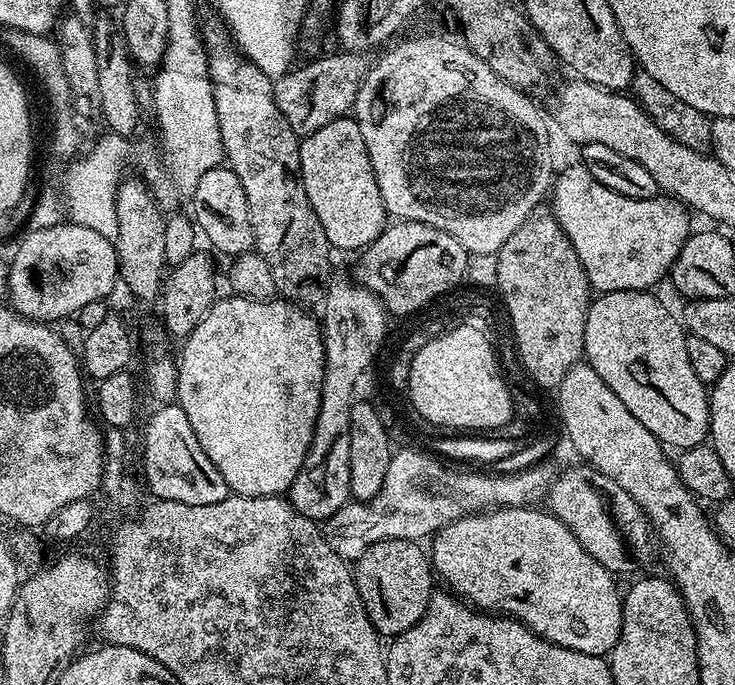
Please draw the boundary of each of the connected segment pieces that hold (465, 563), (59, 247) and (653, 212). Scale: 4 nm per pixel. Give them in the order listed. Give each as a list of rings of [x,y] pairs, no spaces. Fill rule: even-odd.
[[[536,506],[527,508],[493,508],[487,512],[477,512],[470,516],[463,516],[460,520],[455,520],[446,525],[440,532],[435,533],[431,537],[430,545],[430,563],[434,569],[435,575],[445,580],[447,591],[455,594],[457,597],[463,598],[471,607],[489,614],[499,614],[508,616],[512,620],[517,620],[519,624],[525,624],[535,636],[540,636],[544,640],[549,640],[551,644],[557,644],[559,648],[569,648],[570,650],[578,650],[582,654],[590,654],[591,656],[607,657],[611,653],[612,647],[618,642],[620,631],[622,630],[622,603],[621,589],[616,589],[613,573],[608,571],[606,566],[602,566],[602,562],[598,562],[590,554],[586,554],[586,550],[582,546],[582,542],[578,542],[578,538],[574,538],[574,534],[570,534],[570,530],[564,525],[559,518],[552,515],[547,510],[541,510]]]
[[[61,222],[48,229],[33,227],[28,231],[19,237],[20,245],[10,256],[8,265],[6,296],[10,307],[20,316],[27,320],[60,322],[75,317],[82,306],[90,302],[111,297],[112,287],[118,284],[113,241],[102,238],[102,234],[90,230],[90,226],[78,226],[71,222]]]
[[[575,162],[569,168],[559,169],[554,183],[550,189],[550,207],[556,215],[556,221],[562,226],[566,238],[574,246],[578,258],[588,275],[589,285],[597,293],[617,292],[618,290],[645,290],[655,289],[655,284],[660,279],[667,277],[672,270],[672,264],[678,258],[682,246],[690,235],[688,228],[689,209],[685,208],[679,200],[671,196],[657,194],[639,200],[638,198],[626,198],[598,182],[586,170],[583,163]]]

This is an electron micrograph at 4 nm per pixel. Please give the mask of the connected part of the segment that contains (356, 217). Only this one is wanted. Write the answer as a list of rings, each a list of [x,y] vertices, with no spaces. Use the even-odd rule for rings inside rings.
[[[339,116],[334,122],[326,122],[318,130],[300,140],[300,172],[299,179],[305,188],[305,196],[310,200],[322,229],[326,232],[331,247],[356,248],[363,250],[380,237],[386,227],[386,213],[382,194],[378,190],[378,182],[374,178],[374,170],[370,166],[370,154],[366,150],[366,142],[362,142],[362,130],[358,122],[351,116]]]

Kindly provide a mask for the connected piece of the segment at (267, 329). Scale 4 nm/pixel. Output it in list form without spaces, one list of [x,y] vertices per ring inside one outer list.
[[[228,294],[228,297],[217,299],[213,304],[212,309],[205,314],[202,322],[198,322],[198,326],[194,326],[194,330],[190,335],[183,337],[182,344],[184,349],[181,350],[180,356],[178,352],[178,359],[176,360],[176,373],[178,374],[178,390],[176,391],[175,403],[180,405],[182,410],[186,410],[186,418],[190,418],[190,426],[194,430],[194,434],[198,438],[198,442],[202,446],[202,450],[206,450],[206,454],[210,458],[210,462],[214,462],[214,466],[218,470],[218,474],[222,474],[222,478],[226,482],[229,493],[238,496],[278,496],[287,493],[288,489],[292,487],[294,478],[299,474],[300,469],[304,467],[304,459],[308,457],[308,447],[312,445],[312,435],[316,429],[316,419],[318,418],[318,410],[320,409],[320,391],[322,390],[322,378],[324,377],[324,338],[322,335],[322,324],[319,319],[316,320],[305,310],[299,303],[291,303],[283,298],[273,298],[270,300],[251,300],[245,296],[238,296],[235,294]]]

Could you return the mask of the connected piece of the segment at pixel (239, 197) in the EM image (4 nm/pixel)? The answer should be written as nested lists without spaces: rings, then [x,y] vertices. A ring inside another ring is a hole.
[[[229,166],[206,170],[206,174],[198,178],[198,186],[192,191],[190,203],[190,215],[199,235],[203,239],[205,236],[218,251],[225,252],[225,257],[240,256],[253,247],[246,191],[242,190],[238,175]]]

